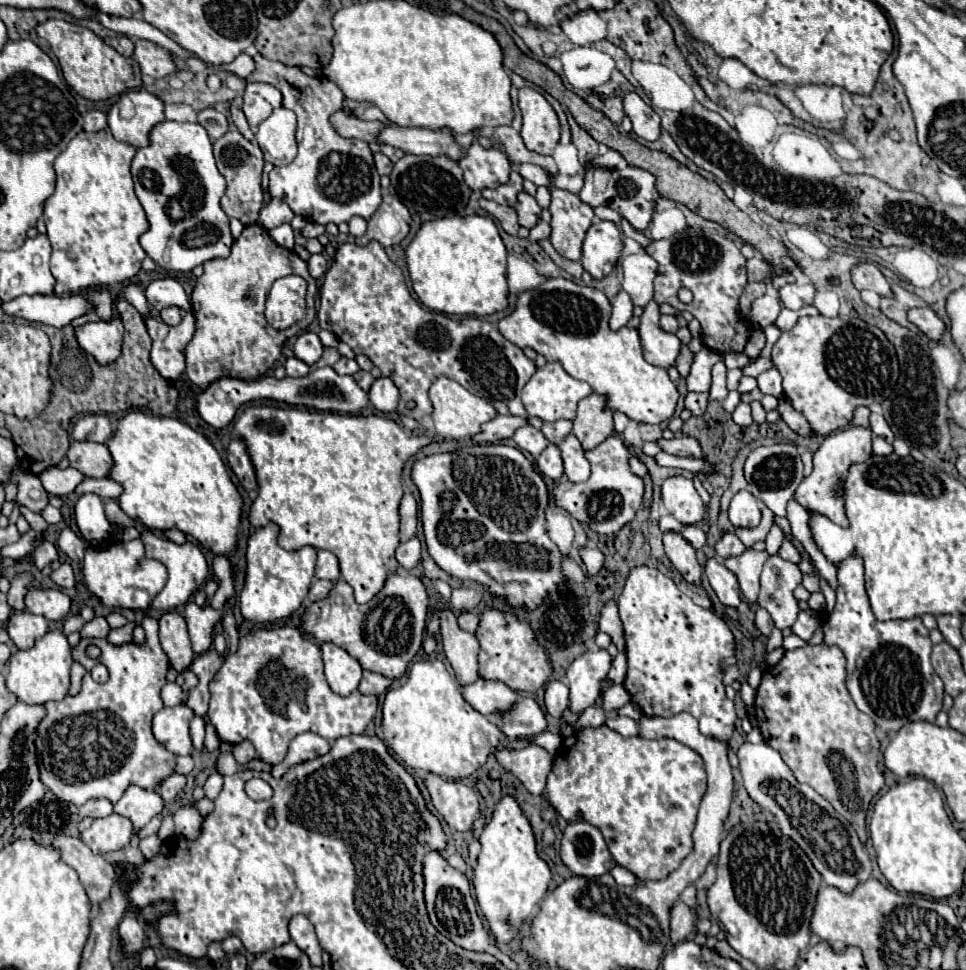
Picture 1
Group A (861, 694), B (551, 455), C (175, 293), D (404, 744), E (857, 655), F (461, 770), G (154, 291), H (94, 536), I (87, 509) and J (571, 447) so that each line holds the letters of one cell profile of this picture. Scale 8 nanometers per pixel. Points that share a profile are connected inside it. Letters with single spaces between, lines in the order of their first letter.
A E
B
C G
D F
H I
J

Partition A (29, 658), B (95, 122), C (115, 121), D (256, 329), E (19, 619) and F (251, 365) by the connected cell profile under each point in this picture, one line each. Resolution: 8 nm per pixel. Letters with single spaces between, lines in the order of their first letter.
A
B
C
D F
E

